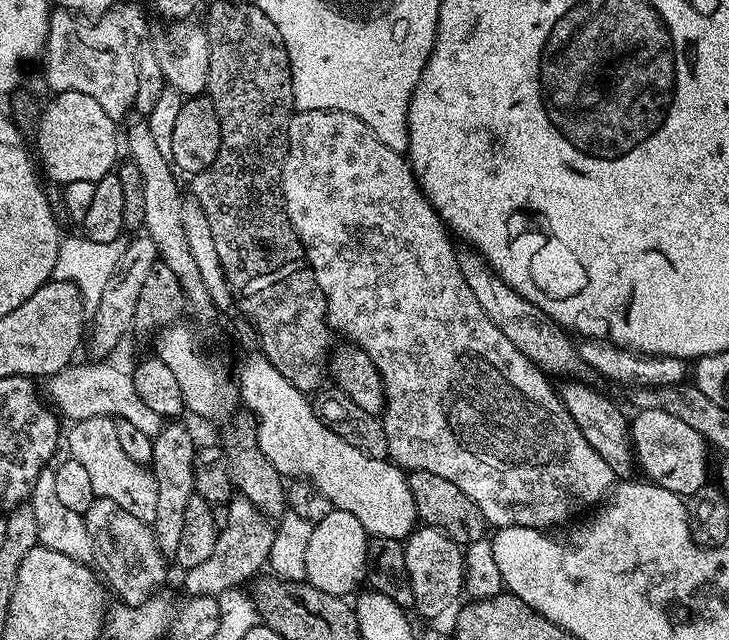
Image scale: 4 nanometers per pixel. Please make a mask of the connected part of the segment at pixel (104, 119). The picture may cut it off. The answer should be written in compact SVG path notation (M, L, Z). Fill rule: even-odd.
M58 92L51 98L53 100L45 103L40 113L38 138L34 145L35 151L40 151L39 163L43 175L57 180L60 186L70 182L95 184L117 167L117 121L112 120L110 114L106 114L106 110L102 110L102 106L98 106L98 102L86 94Z

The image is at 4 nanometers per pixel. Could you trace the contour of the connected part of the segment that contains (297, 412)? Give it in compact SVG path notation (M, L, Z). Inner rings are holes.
M262 354L255 355L240 368L240 400L253 412L251 415L254 417L258 446L262 454L266 454L270 462L274 462L274 470L278 470L285 478L309 480L318 491L326 494L335 511L354 514L354 518L362 522L369 537L404 540L411 536L417 527L418 517L414 506L414 494L410 494L405 469L388 458L371 459L361 448L346 442L346 438L338 438L338 434L334 434L334 430L330 430L318 418L318 414L312 408L312 400L306 393L298 390L294 382L286 382L286 378L282 378L282 374L278 374L278 370L274 370L274 366Z

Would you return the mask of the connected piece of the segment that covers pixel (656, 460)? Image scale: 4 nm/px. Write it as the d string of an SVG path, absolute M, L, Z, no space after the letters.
M641 408L630 420L632 433L632 455L635 463L642 471L643 479L662 486L662 490L670 490L682 498L694 494L694 490L709 483L708 452L710 445L704 440L694 426L686 426L686 422L666 414L666 410L650 410Z

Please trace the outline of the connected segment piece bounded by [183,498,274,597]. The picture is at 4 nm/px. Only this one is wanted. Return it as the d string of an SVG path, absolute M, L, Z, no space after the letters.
M233 498L227 506L226 526L217 531L210 558L206 558L202 566L194 566L183 573L185 593L188 596L218 597L224 591L239 589L247 585L248 579L251 581L257 575L255 572L260 567L263 569L267 565L274 535L273 521L243 498Z

